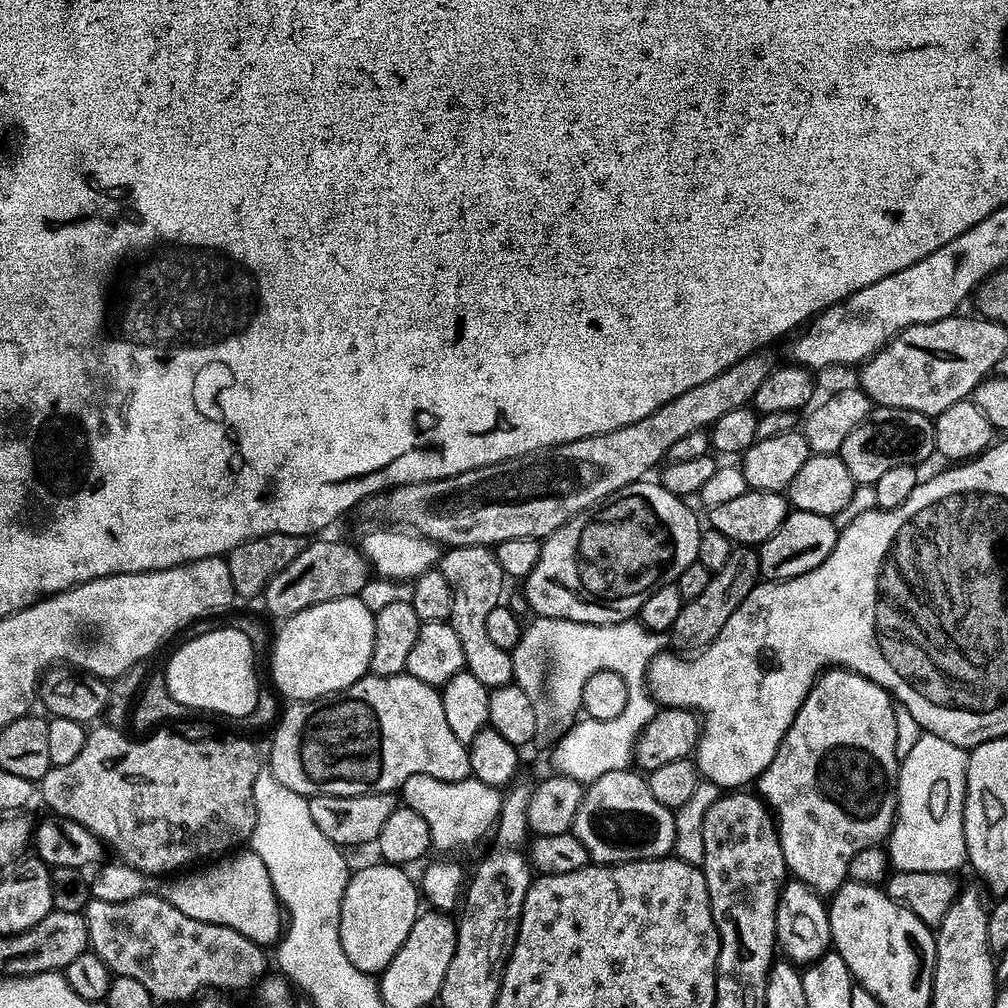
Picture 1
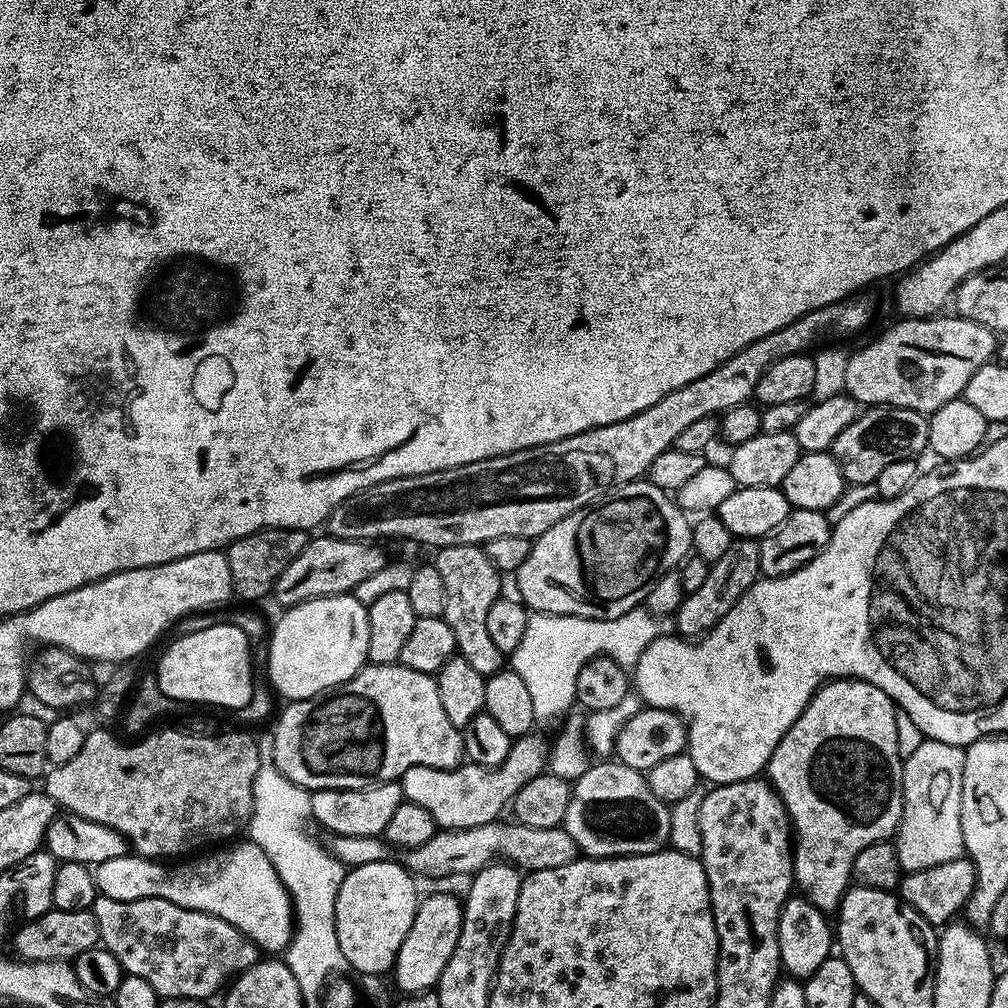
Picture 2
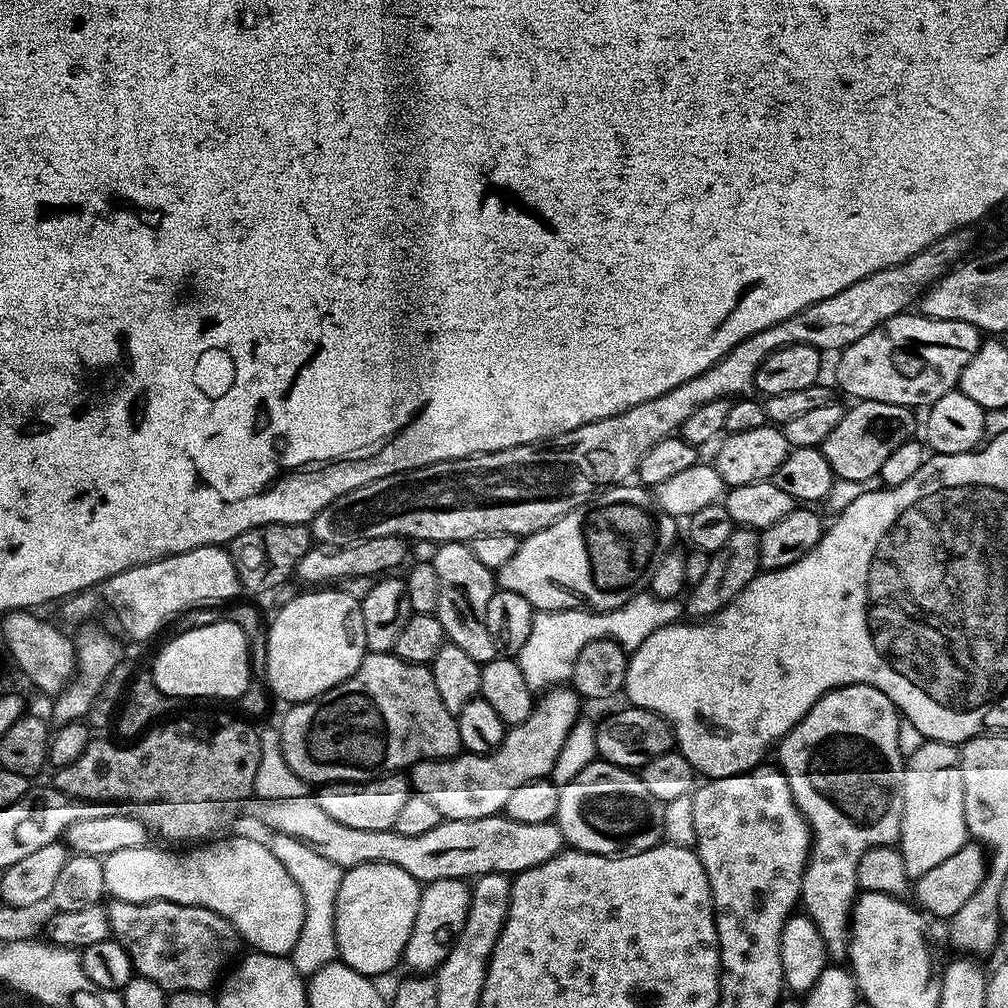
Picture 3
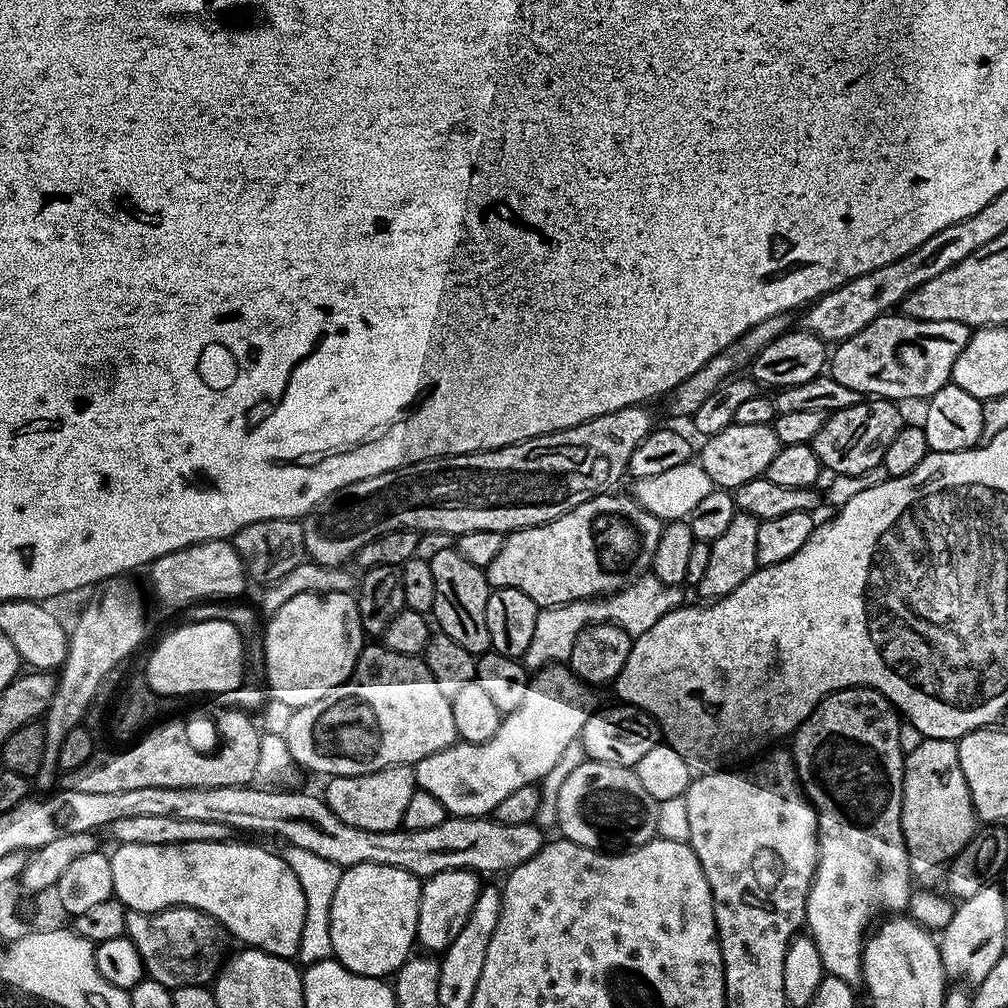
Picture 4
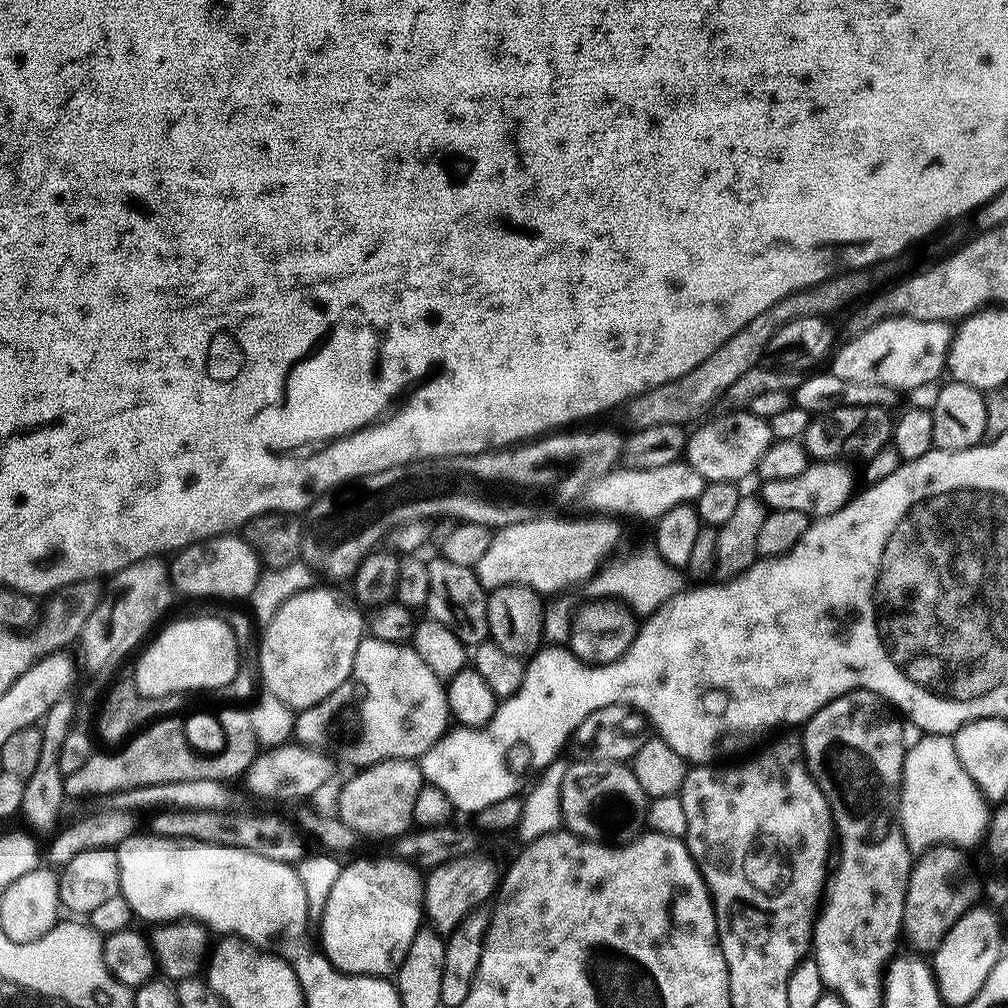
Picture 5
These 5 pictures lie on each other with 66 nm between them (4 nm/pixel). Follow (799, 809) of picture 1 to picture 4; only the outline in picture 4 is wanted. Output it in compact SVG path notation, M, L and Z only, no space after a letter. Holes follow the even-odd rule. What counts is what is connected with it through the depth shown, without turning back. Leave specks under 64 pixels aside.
M863 686L844 688L841 692L831 692L790 740L792 761L796 763L804 795L816 810L820 835L820 857L806 902L806 928L818 946L818 954L822 954L825 973L853 986L861 983L864 974L864 942L874 921L881 914L903 913L914 891L914 877L900 821L906 759L900 745L901 723L900 713L882 693Z

